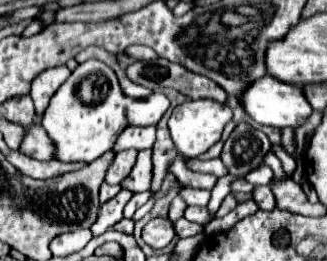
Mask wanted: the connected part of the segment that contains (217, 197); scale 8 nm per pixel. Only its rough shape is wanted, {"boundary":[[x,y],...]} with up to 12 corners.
{"boundary":[[227,174],[217,180],[207,206],[217,212],[223,198],[231,192],[231,184],[245,176]]}

